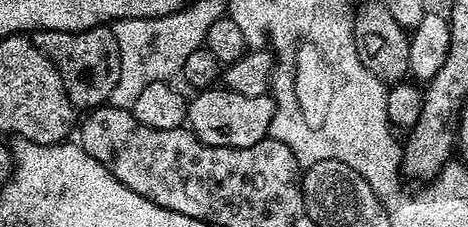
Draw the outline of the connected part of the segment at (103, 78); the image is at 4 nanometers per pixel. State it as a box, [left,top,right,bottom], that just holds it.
[31,25,119,112]

